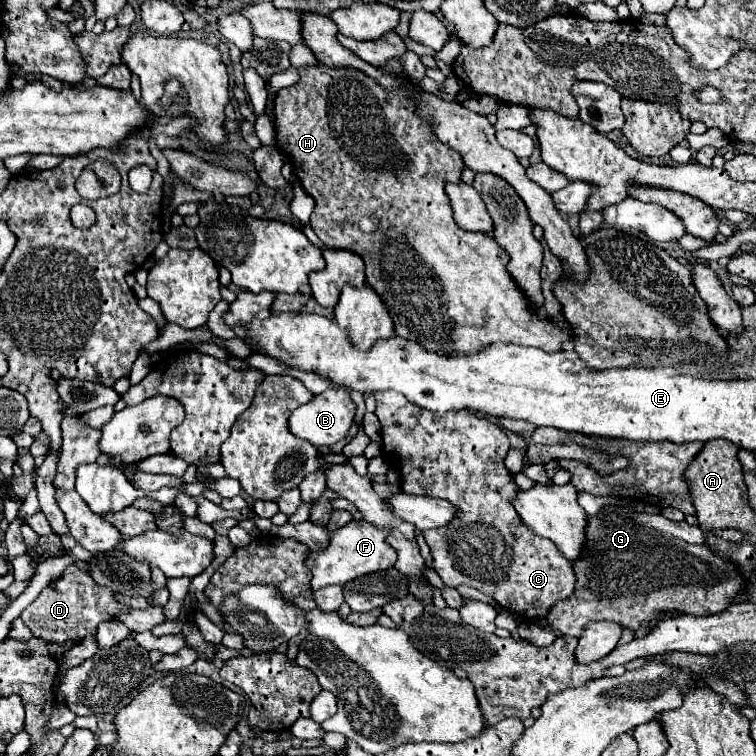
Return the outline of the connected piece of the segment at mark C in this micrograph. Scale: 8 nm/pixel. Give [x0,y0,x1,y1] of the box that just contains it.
[375,390,575,618]

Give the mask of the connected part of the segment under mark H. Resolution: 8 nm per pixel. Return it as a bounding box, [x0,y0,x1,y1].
[275,64,571,354]

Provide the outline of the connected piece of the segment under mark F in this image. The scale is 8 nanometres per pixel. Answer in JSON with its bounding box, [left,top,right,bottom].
[307,520,397,590]

